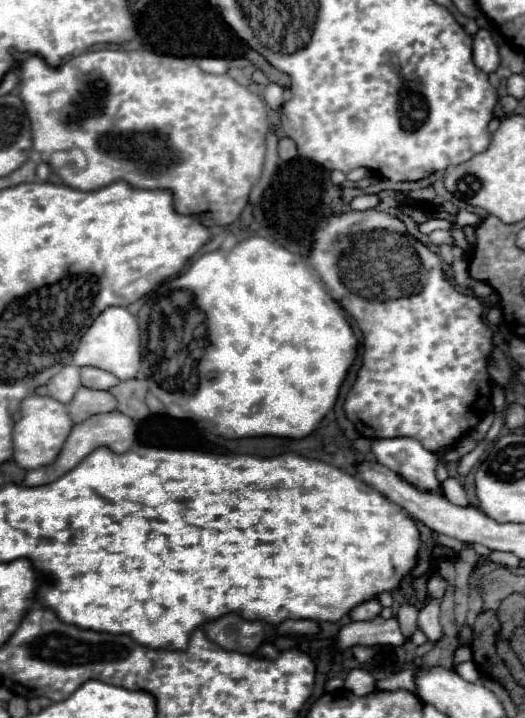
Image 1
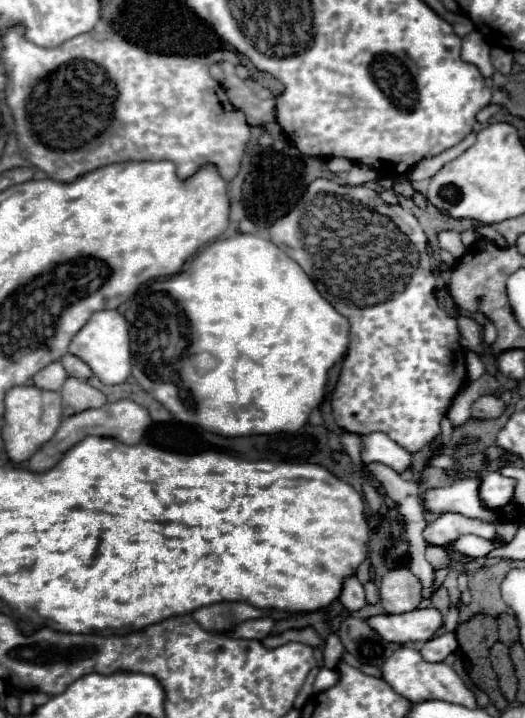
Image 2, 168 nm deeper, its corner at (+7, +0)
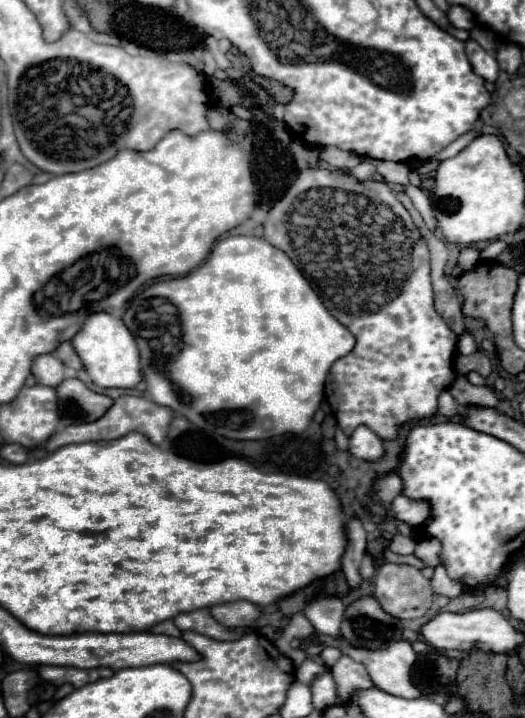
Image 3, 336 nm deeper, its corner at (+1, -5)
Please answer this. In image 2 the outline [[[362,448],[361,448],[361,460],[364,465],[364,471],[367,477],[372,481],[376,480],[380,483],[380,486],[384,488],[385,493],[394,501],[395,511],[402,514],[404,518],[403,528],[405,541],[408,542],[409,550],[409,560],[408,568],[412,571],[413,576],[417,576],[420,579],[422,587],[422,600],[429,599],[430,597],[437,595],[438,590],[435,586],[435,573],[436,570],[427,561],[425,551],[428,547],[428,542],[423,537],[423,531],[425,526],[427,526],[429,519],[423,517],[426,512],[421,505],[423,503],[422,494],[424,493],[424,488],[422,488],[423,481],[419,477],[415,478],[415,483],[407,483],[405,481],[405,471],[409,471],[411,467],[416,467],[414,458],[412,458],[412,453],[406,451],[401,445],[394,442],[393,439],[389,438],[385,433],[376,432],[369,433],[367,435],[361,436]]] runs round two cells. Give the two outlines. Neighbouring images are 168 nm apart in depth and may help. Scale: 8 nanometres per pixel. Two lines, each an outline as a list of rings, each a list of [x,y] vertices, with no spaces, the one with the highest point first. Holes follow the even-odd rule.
[[[376,432],[361,436],[361,460],[363,465],[371,462],[391,467],[399,475],[407,475],[411,467],[416,467],[412,453],[394,442],[385,433]]]
[[[371,462],[369,464],[364,465],[364,471],[367,469],[368,472],[365,472],[367,477],[369,477],[372,481],[376,480],[380,483],[380,486],[384,488],[385,493],[394,501],[395,503],[395,511],[398,511],[402,514],[404,518],[403,528],[404,528],[404,536],[405,541],[408,542],[408,550],[409,550],[409,560],[408,560],[408,568],[412,571],[413,576],[417,576],[417,579],[420,579],[421,587],[422,587],[422,600],[429,599],[430,597],[437,595],[438,590],[435,586],[435,573],[436,570],[429,564],[427,561],[425,551],[428,547],[428,542],[423,537],[423,531],[425,526],[427,526],[429,519],[423,517],[423,514],[426,515],[426,512],[421,505],[423,503],[422,494],[424,493],[424,488],[422,488],[423,481],[419,477],[415,478],[415,483],[407,483],[405,481],[405,475],[399,475],[396,471],[391,469],[391,467],[387,467],[387,465],[383,465],[382,463]]]

